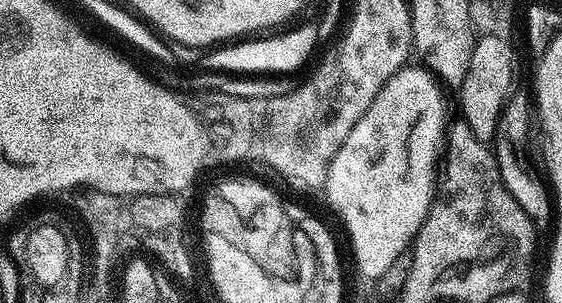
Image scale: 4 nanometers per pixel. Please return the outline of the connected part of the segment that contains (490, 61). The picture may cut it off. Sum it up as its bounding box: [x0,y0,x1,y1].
[459,35,515,144]

